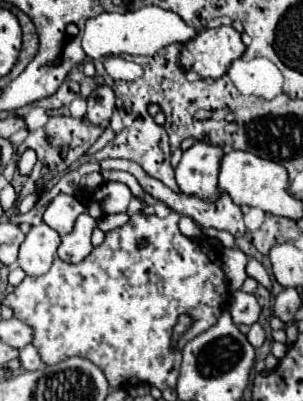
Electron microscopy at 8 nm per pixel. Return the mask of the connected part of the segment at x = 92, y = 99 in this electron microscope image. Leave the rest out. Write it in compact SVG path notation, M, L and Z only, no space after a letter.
M109 85L97 87L89 97L89 111L87 111L87 121L93 125L105 127L111 119L111 113L115 111L115 93Z

